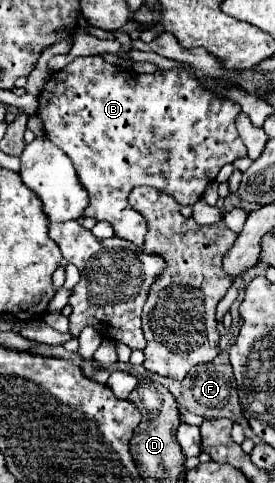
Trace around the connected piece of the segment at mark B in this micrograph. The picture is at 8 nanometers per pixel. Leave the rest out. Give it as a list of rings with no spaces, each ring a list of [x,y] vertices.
[[[99,55],[77,57],[50,76],[38,102],[40,106],[36,114],[44,122],[46,138],[72,160],[76,174],[88,192],[88,206],[84,216],[110,222],[116,236],[138,246],[144,244],[146,220],[142,214],[130,208],[128,194],[132,188],[154,186],[172,196],[182,206],[196,204],[224,164],[246,156],[246,146],[242,144],[234,126],[234,118],[240,112],[240,106],[232,100],[218,98],[210,90],[204,90],[184,70],[138,74],[108,64]]]

